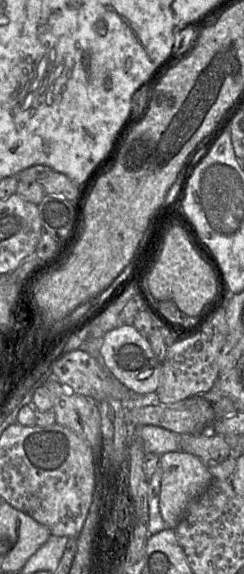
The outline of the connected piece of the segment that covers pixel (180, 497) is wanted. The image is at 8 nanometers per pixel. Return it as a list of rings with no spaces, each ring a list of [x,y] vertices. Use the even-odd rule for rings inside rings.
[[[181,450],[160,455],[159,465],[162,468],[160,512],[168,528],[175,529],[190,504],[208,488],[214,478],[200,458]]]

